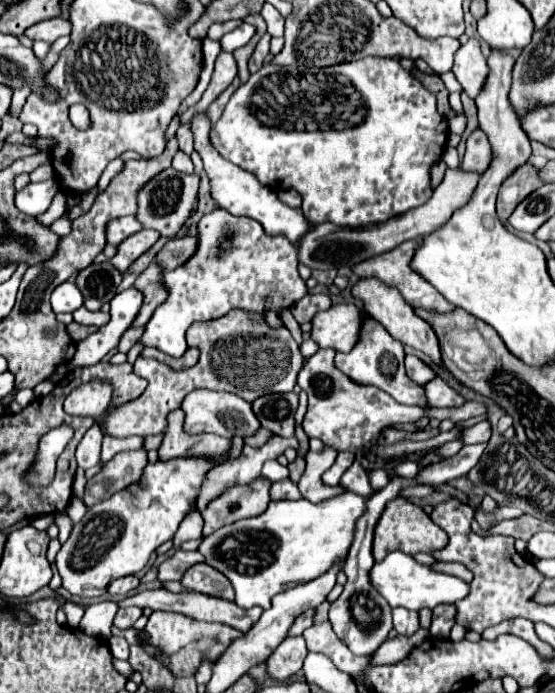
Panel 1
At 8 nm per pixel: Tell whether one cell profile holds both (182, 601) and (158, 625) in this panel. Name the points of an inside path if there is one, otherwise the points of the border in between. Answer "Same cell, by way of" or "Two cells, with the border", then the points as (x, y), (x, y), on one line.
Two cells, with the border (154, 611), (181, 613), (198, 621), (232, 626), (235, 630), (242, 632), (242, 634)

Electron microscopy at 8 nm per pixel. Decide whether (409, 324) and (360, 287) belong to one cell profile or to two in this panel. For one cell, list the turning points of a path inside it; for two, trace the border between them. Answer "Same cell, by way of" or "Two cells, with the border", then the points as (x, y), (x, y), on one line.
Same cell, by way of (392, 309)

